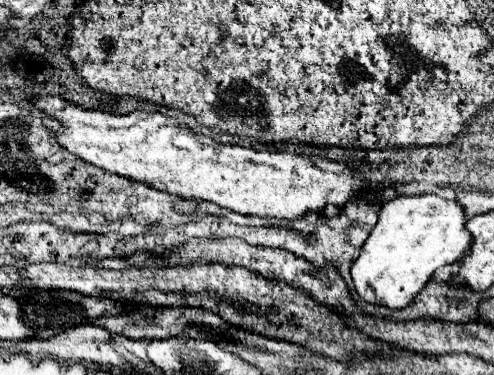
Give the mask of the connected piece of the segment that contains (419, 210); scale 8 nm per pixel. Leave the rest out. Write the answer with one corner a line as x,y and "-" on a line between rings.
438,194
394,198
382,204
378,224
352,264
356,292
366,302
382,304
392,310
404,308
440,266
466,256
472,240
472,234
466,230
466,210
458,200
448,200

